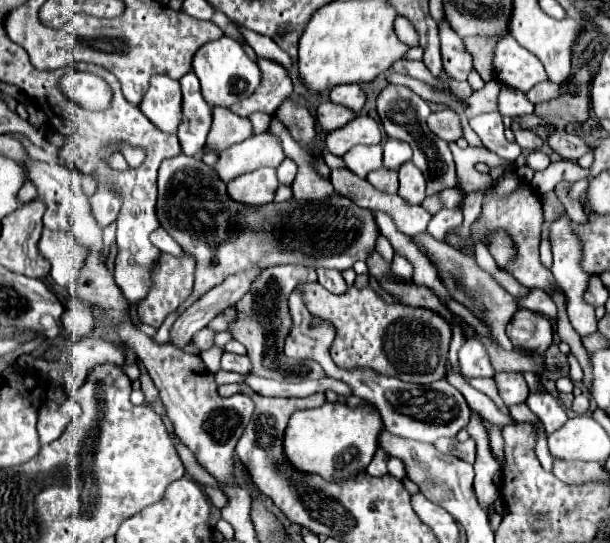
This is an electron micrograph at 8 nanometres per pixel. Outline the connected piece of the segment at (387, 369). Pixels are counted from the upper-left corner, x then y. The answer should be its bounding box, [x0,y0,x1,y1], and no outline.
[296,282,452,382]

